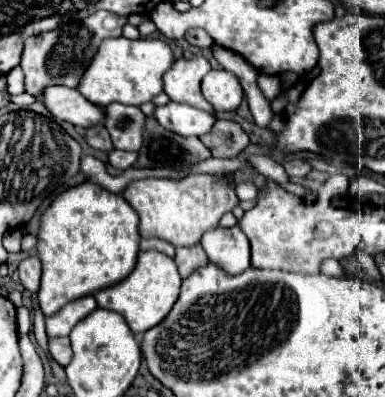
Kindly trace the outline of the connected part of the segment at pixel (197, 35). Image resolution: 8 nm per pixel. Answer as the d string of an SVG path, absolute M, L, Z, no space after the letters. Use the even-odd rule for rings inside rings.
M189 29L185 33L185 39L191 43L191 45L197 45L197 47L211 47L213 45L213 39L203 31L203 29Z

